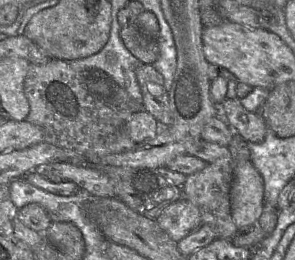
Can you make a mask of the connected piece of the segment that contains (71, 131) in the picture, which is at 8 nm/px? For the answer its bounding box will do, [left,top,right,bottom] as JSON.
[24,59,144,160]

